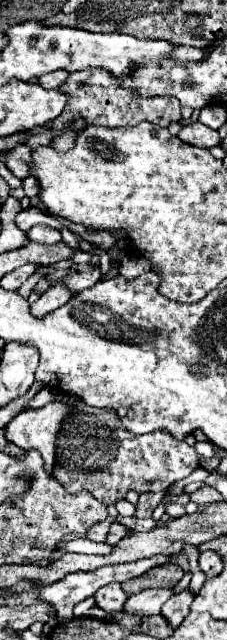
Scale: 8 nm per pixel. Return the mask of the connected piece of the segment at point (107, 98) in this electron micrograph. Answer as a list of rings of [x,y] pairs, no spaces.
[[[86,69],[86,71],[70,73],[66,83],[60,85],[60,91],[68,93],[70,101],[64,107],[64,113],[60,113],[60,117],[56,117],[48,125],[48,129],[54,135],[50,147],[60,151],[60,153],[72,149],[78,133],[82,131],[82,129],[72,129],[70,123],[74,119],[84,119],[86,125],[102,125],[102,127],[128,127],[128,125],[138,125],[142,121],[148,121],[148,123],[154,123],[154,125],[160,125],[160,127],[168,127],[170,123],[176,123],[176,121],[182,119],[181,105],[175,97],[142,98],[136,91],[122,87],[118,83],[118,79],[112,77],[112,73],[108,73],[104,69]]]

